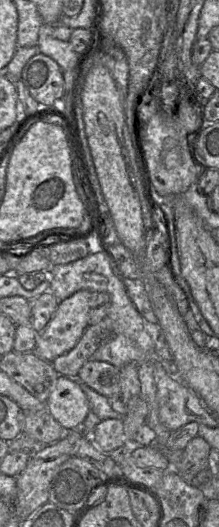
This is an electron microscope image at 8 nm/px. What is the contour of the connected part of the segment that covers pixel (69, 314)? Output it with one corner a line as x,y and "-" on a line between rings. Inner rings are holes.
79,290
59,304
45,328
37,333
34,352
52,362
70,351
89,326
91,291

